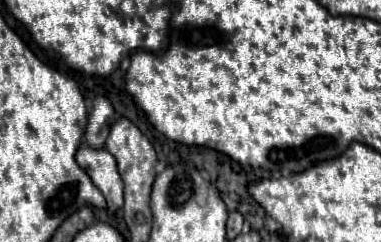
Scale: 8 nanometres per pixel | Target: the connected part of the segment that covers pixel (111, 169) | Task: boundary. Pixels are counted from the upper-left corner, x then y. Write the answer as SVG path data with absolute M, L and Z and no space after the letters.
M87 144L79 146L75 160L103 192L109 212L117 212L123 206L123 180L117 172L117 160L105 148L91 148Z

